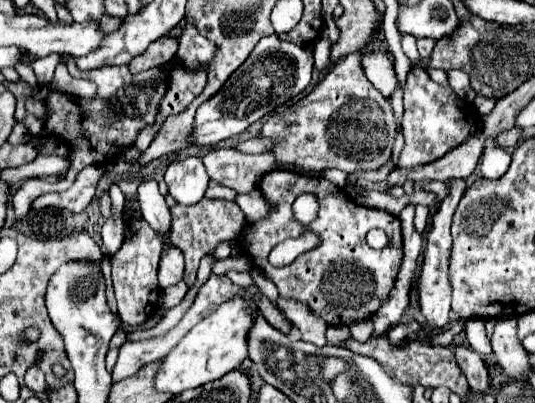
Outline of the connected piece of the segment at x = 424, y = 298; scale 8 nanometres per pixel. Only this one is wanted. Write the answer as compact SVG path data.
M447 180L449 194L441 200L439 210L435 212L431 220L431 228L427 230L427 240L425 240L425 250L423 250L423 264L421 272L417 278L417 298L419 298L419 308L425 320L425 326L431 330L445 328L449 324L449 312L451 312L451 284L447 280L447 268L449 268L449 256L451 256L451 220L453 212L467 188L465 180Z

